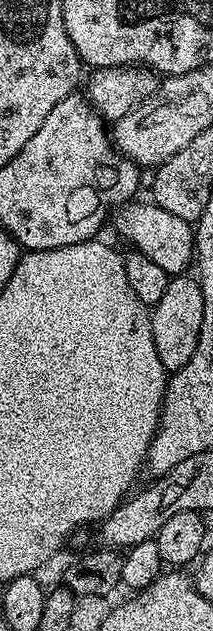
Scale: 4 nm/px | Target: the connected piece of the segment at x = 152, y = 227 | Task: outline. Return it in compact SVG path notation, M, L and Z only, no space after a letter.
M140 200L125 203L115 210L114 221L116 217L117 231L132 244L131 248L135 252L146 255L146 259L150 259L150 263L158 263L158 267L162 267L162 271L166 271L169 275L187 274L196 256L196 234L193 226L186 219L178 219L178 215L170 215L170 211L162 211L162 207L158 207L154 203Z

